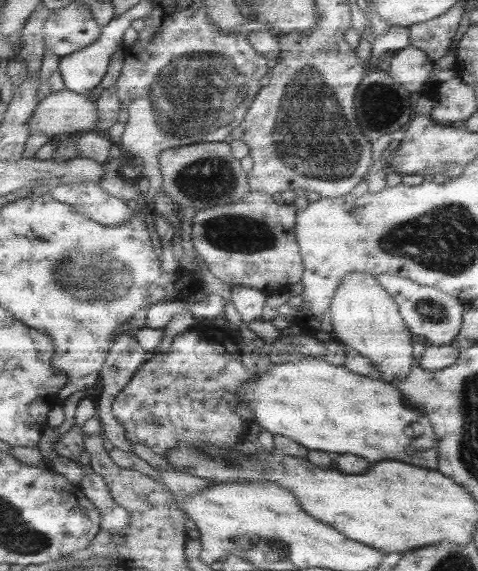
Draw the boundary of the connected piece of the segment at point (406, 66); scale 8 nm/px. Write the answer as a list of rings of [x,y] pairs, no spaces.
[[[409,44],[408,48],[397,51],[390,62],[387,74],[409,92],[423,93],[423,85],[429,80],[434,61],[429,56]]]

